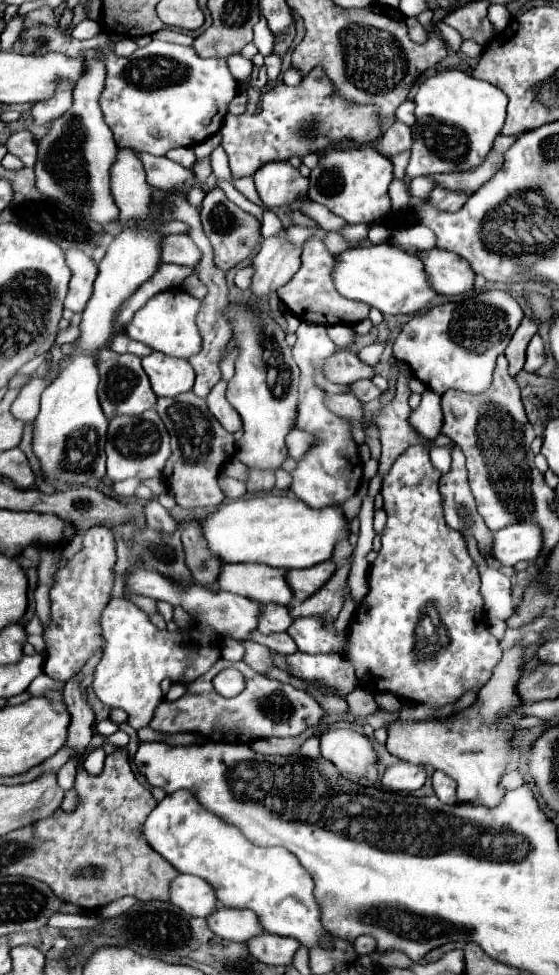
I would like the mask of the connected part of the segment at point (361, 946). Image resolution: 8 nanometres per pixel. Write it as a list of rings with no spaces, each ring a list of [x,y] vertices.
[[[362,935],[362,937],[358,937],[358,939],[354,941],[354,951],[356,951],[358,957],[370,955],[374,949],[376,949],[376,941],[374,941],[372,937],[368,937],[368,935]]]

